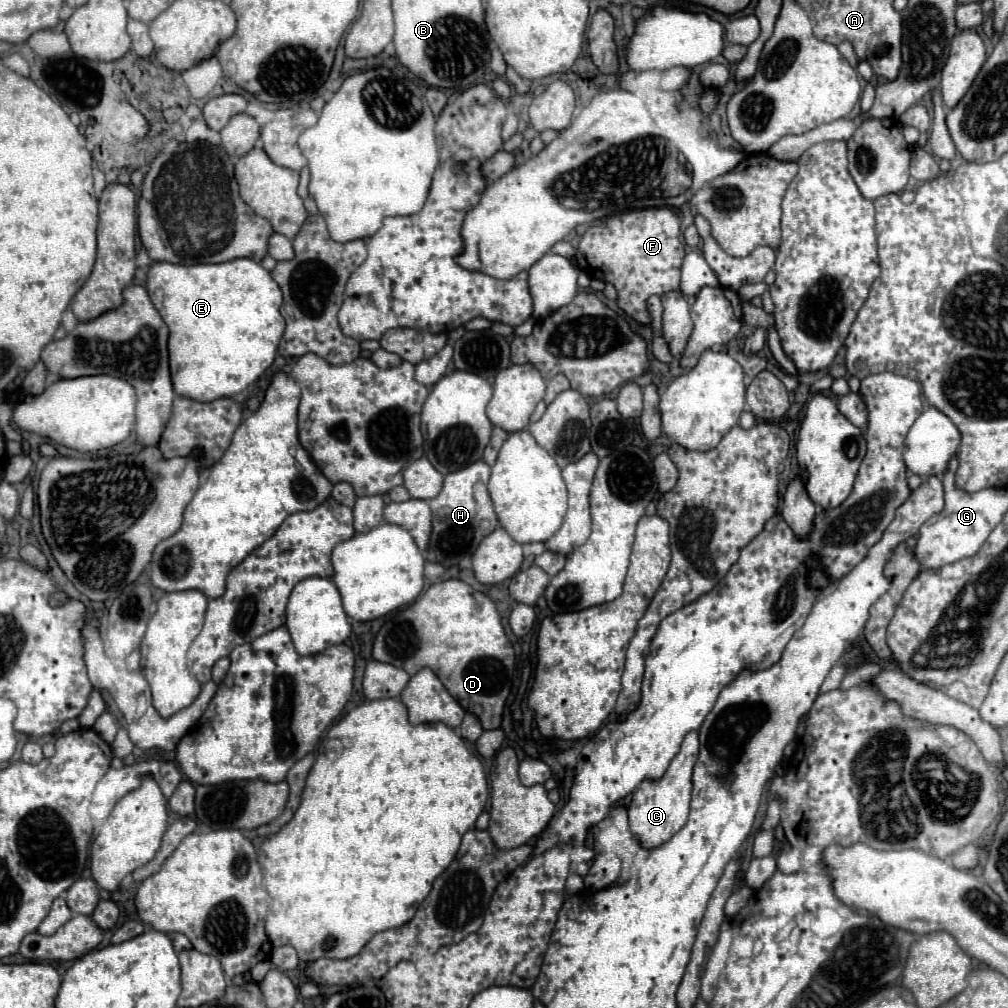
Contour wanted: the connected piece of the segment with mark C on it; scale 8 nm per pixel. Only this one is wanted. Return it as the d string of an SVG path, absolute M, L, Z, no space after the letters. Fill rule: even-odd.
M689 731L683 739L681 751L673 757L673 761L667 767L665 775L657 781L645 779L635 789L631 805L629 805L629 827L631 827L631 833L641 841L643 847L663 845L687 823L691 789L693 789L691 773L693 773L693 765L697 761L697 755L699 755L699 733Z

